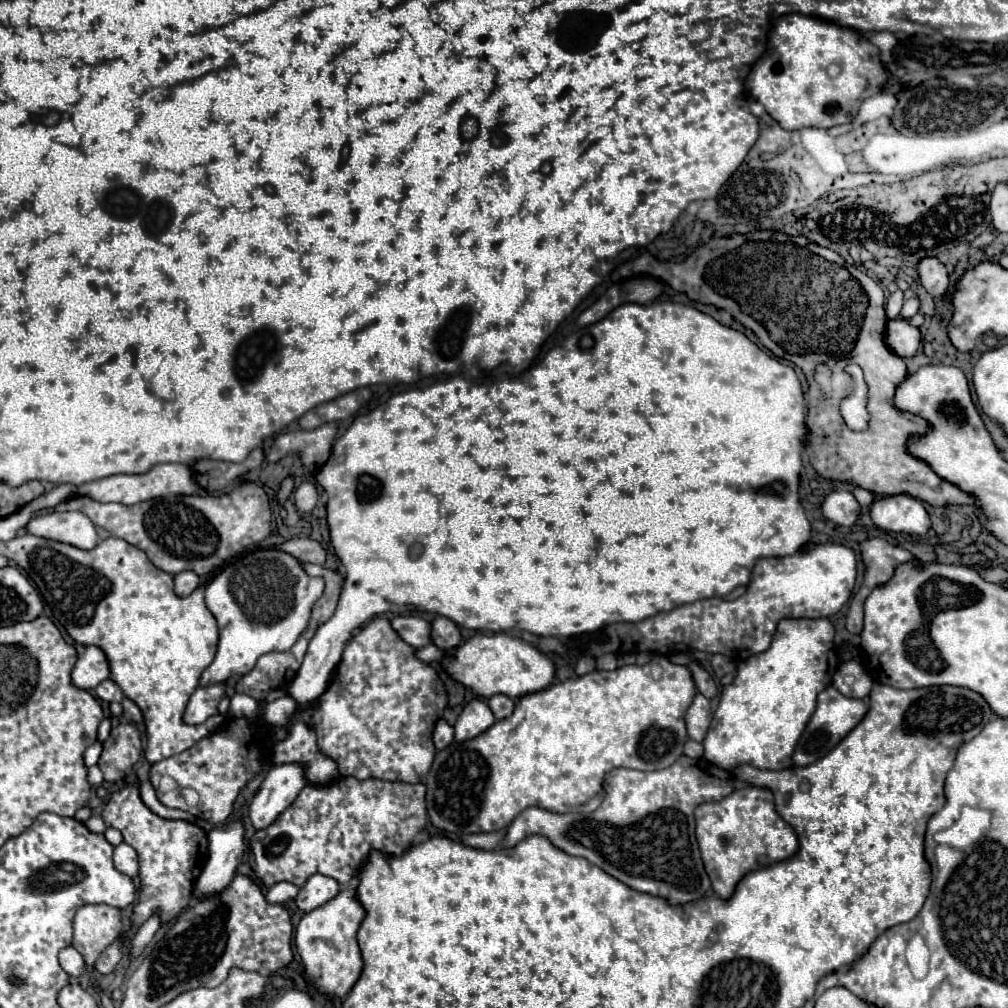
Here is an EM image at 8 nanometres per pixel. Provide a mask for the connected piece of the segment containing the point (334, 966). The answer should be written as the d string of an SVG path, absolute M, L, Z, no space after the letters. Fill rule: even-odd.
M342 891L330 903L306 913L294 935L296 951L302 959L304 973L308 979L316 979L320 991L334 995L334 997L346 997L354 983L358 981L362 973L362 957L356 943L356 931L364 919L364 909L358 903L354 891Z

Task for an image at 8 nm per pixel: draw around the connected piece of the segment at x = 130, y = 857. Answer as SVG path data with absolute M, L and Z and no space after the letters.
M126 843L114 847L114 867L128 877L136 877L138 875L138 855L136 855L136 851Z

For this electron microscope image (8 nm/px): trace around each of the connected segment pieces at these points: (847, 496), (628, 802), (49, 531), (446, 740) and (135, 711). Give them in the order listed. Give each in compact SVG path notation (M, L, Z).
M832 491L822 503L822 515L836 525L852 525L860 515L860 505L848 491Z
M682 755L682 759L678 759L678 763L666 767L666 769L660 769L660 771L614 769L606 777L604 787L606 787L606 797L604 797L602 805L592 813L552 813L542 807L528 807L508 827L504 845L512 847L518 841L522 841L524 837L540 833L540 835L548 837L558 849L566 851L568 855L578 855L578 857L588 859L590 863L594 863L596 867L600 867L602 871L606 871L608 875L612 875L614 879L622 881L624 885L632 887L638 893L662 897L670 905L682 905L682 903L690 903L690 901L704 897L710 889L710 879L704 871L698 841L694 835L694 829L696 829L694 807L698 807L700 803L718 801L718 799L724 799L726 795L730 795L734 791L730 773L726 779L726 771L712 767L712 765L710 765L710 773L708 773L706 769L698 767L694 759L688 759L686 755Z
M46 511L28 521L26 533L44 539L54 539L80 549L92 549L98 543L96 527L80 511Z
M438 719L434 729L434 745L440 751L442 747L448 747L454 741L454 727L446 719Z
M124 699L122 701L122 707L124 707L124 719L126 721L132 721L132 723L142 723L144 721L144 715L142 715L142 711L140 711L140 707L134 703L134 701L130 701L130 699Z

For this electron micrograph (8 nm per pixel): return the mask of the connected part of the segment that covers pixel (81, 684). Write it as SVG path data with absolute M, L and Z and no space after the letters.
M86 647L84 655L76 661L72 669L72 685L78 689L94 689L98 683L108 679L110 667L106 655L98 647Z

